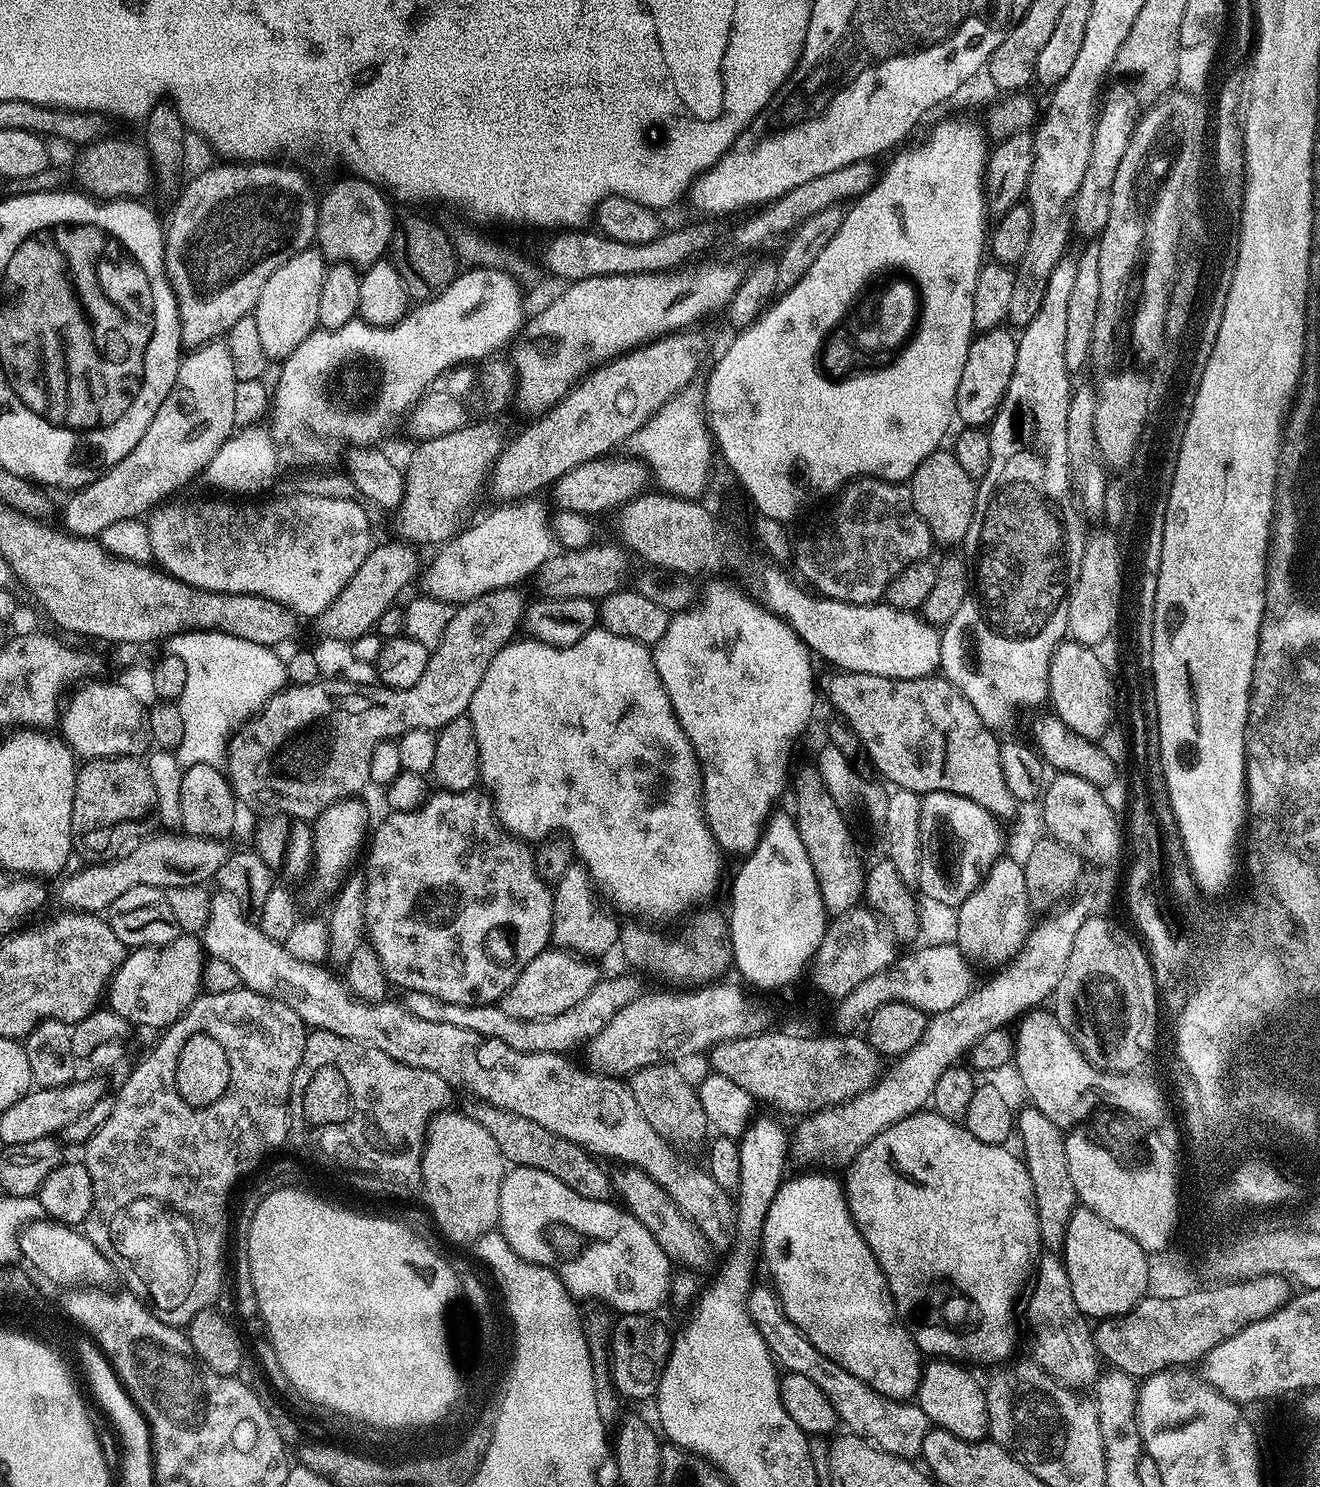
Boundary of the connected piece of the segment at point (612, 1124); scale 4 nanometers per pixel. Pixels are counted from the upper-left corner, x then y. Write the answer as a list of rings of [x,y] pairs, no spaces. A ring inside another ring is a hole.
[[[219,890],[212,892],[212,901],[210,902],[210,918],[206,922],[204,931],[202,933],[202,947],[211,958],[222,958],[222,962],[228,963],[230,966],[234,966],[234,970],[238,970],[238,978],[241,985],[250,989],[252,992],[257,992],[263,996],[269,996],[274,998],[278,1002],[282,1002],[286,1006],[290,1006],[290,1010],[294,1010],[294,1014],[298,1014],[298,1018],[302,1018],[302,1022],[309,1029],[318,1032],[329,1032],[330,1034],[338,1034],[342,1038],[350,1038],[351,1040],[357,1040],[363,1044],[369,1044],[372,1048],[382,1050],[382,1054],[390,1054],[390,1058],[394,1058],[394,1062],[402,1062],[406,1066],[414,1066],[415,1068],[421,1068],[422,1070],[430,1070],[430,1074],[438,1074],[438,1078],[442,1078],[447,1082],[449,1088],[453,1090],[459,1090],[461,1088],[464,1092],[469,1092],[472,1095],[471,1099],[476,1102],[483,1102],[485,1104],[493,1104],[498,1106],[502,1110],[510,1110],[514,1114],[518,1114],[522,1118],[530,1118],[533,1122],[538,1122],[546,1130],[552,1131],[554,1135],[561,1136],[564,1139],[568,1139],[570,1142],[578,1143],[592,1156],[596,1158],[603,1158],[602,1156],[613,1156],[614,1159],[620,1160],[621,1165],[631,1166],[633,1168],[643,1168],[646,1175],[650,1178],[654,1178],[654,1182],[658,1182],[658,1186],[662,1186],[666,1190],[666,1194],[670,1194],[670,1198],[674,1198],[674,1202],[678,1207],[683,1210],[696,1225],[702,1230],[702,1234],[708,1240],[709,1244],[713,1246],[719,1246],[719,1244],[727,1245],[730,1240],[730,1229],[734,1224],[734,1200],[733,1197],[726,1191],[722,1190],[718,1186],[718,1182],[714,1182],[714,1178],[703,1168],[695,1168],[688,1160],[683,1160],[677,1150],[671,1143],[664,1139],[662,1134],[658,1134],[657,1130],[654,1130],[653,1126],[650,1126],[649,1122],[646,1122],[645,1115],[642,1114],[638,1108],[638,1103],[632,1097],[631,1090],[627,1083],[623,1079],[614,1076],[603,1076],[600,1072],[593,1072],[587,1067],[575,1064],[572,1060],[567,1060],[567,1055],[558,1052],[519,1052],[514,1050],[510,1046],[506,1046],[506,1042],[498,1042],[497,1040],[490,1040],[487,1038],[481,1038],[478,1034],[473,1032],[464,1032],[462,1026],[446,1026],[446,1022],[426,1022],[423,1018],[414,1018],[414,1014],[410,1014],[410,1010],[404,1008],[403,1003],[396,1002],[391,1004],[391,999],[385,998],[380,1001],[379,1004],[364,1004],[361,1000],[357,1000],[351,992],[348,991],[343,979],[339,975],[331,976],[327,972],[327,967],[324,964],[311,964],[310,962],[298,962],[298,958],[294,958],[292,954],[284,949],[283,943],[278,940],[271,940],[266,938],[262,934],[259,923],[253,922],[252,924],[248,920],[247,915],[242,914],[242,909],[238,898],[234,898],[228,892],[221,892]]]

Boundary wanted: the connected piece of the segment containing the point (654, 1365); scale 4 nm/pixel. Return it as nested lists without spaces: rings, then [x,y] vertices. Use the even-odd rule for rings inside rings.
[[[626,1312],[613,1323],[612,1377],[621,1397],[628,1399],[629,1396],[632,1400],[648,1401],[655,1397],[673,1341],[670,1332],[668,1336],[667,1326],[662,1321],[655,1320],[656,1318],[655,1315],[646,1312]],[[643,1372],[652,1372],[652,1377],[641,1384],[632,1384],[636,1376],[642,1375]]]

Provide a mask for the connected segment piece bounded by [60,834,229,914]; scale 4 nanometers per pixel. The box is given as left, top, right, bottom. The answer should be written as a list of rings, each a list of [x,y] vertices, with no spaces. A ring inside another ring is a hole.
[[[160,834],[164,836],[149,835],[141,839],[137,848],[131,848],[129,852],[111,860],[109,864],[88,864],[81,872],[73,876],[63,877],[64,885],[60,888],[60,900],[67,909],[80,912],[91,912],[93,914],[103,913],[118,898],[118,894],[126,894],[130,886],[154,886],[161,890],[177,888],[178,886],[201,886],[207,885],[215,877],[224,859],[228,857],[229,849],[218,840],[207,840],[201,836],[190,836],[187,834]]]

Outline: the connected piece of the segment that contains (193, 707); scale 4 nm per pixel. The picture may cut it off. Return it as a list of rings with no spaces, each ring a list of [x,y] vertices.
[[[217,631],[182,632],[179,636],[171,637],[166,647],[171,655],[182,658],[186,666],[186,690],[182,690],[178,701],[182,710],[182,742],[174,749],[178,762],[183,769],[199,764],[223,765],[232,733],[240,725],[247,724],[271,696],[285,687],[288,675],[284,660],[279,656],[279,651]]]

